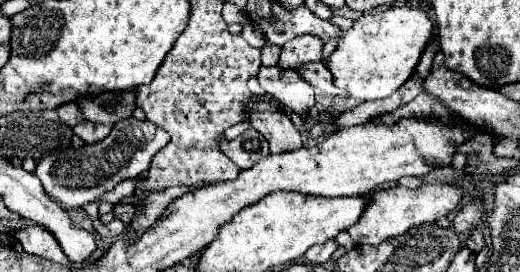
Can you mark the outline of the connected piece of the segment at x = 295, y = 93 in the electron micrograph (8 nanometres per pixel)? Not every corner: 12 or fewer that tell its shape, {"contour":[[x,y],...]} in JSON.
{"contour":[[259,67],[261,89],[307,119],[315,91],[297,71]]}

